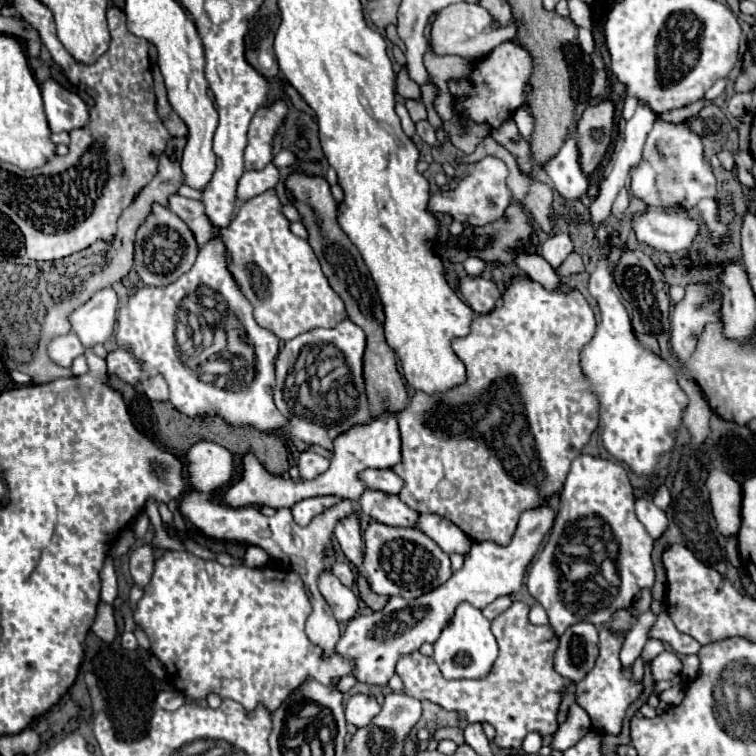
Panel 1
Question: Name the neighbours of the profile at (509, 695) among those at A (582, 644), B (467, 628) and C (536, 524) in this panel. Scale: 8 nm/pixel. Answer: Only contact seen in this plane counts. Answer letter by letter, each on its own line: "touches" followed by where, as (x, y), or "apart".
A: touches (553, 665)
B: touches (470, 678)
C: touches (400, 656)

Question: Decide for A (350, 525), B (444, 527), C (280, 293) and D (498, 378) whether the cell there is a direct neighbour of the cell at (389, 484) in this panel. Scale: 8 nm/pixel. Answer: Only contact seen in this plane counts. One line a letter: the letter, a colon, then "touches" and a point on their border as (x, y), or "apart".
A: apart
B: apart
C: apart
D: touches (401, 478)

